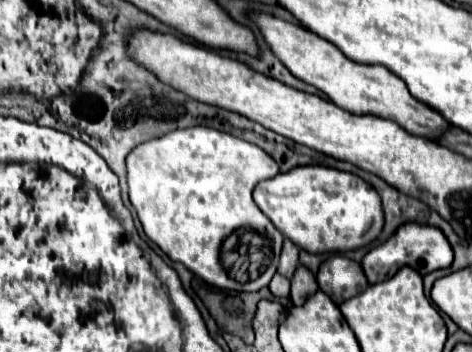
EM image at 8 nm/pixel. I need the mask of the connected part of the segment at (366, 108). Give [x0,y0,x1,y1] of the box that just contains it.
[251,12,451,140]

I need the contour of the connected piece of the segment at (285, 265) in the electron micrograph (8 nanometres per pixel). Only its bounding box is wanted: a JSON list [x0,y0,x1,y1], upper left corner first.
[277,238,299,278]

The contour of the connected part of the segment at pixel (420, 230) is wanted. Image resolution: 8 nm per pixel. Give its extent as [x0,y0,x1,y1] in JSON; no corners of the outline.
[361,224,453,284]

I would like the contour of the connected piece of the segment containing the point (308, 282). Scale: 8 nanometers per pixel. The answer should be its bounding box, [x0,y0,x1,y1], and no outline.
[291,266,319,306]

